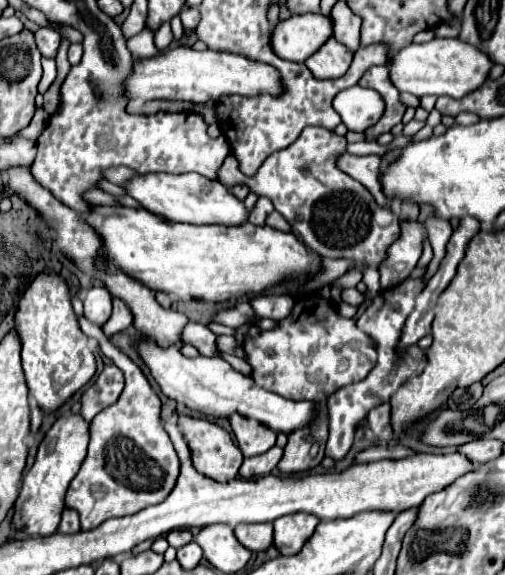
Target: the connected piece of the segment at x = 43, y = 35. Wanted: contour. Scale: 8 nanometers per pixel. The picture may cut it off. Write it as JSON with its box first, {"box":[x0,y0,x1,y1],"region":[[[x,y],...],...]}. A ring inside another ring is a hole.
{"box":[35,28,61,58],"region":[[[41,28],[35,32],[35,40],[37,40],[37,46],[45,58],[55,58],[59,44],[61,44],[61,36],[55,30]]]}

